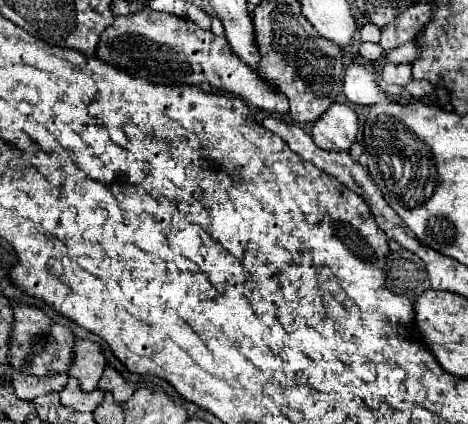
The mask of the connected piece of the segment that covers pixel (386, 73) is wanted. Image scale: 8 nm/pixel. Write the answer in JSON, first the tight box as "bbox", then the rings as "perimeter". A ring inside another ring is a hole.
{"bbox":[383,64,411,86],"perimeter":[[[385,64],[383,66],[383,80],[387,84],[405,86],[411,80],[411,64]]]}

